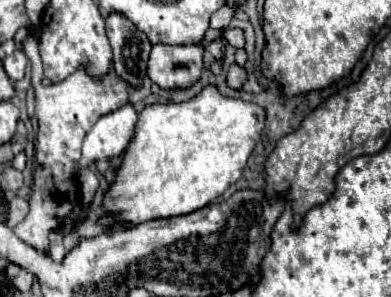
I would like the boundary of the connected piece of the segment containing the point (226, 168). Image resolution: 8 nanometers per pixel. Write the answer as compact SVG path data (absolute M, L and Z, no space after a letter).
M206 85L196 97L184 103L146 105L138 117L134 137L130 139L130 145L124 153L116 181L104 195L104 209L112 217L104 217L100 223L106 227L110 221L118 221L122 215L126 215L126 219L134 219L134 225L140 225L150 219L186 215L210 205L242 177L246 161L262 135L264 121L264 107L236 97L224 97L214 85Z

